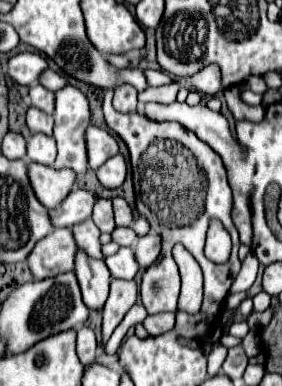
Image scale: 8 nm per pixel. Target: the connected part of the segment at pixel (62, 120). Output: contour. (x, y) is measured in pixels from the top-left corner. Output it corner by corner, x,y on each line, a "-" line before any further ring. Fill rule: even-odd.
65,87
63,91
55,93
55,129
53,135
57,139
57,159
55,159
55,169
69,167
77,175
83,175
87,171
87,141
85,141
85,131
91,125
91,109
89,109
89,99
85,97
83,91
77,87

